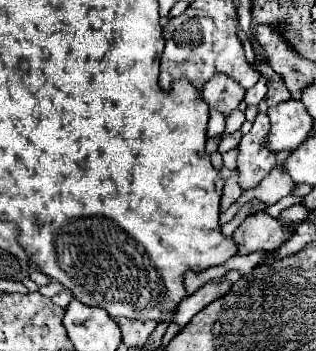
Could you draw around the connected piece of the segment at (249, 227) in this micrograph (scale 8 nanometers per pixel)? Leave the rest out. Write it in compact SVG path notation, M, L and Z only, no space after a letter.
M267 213L249 215L233 233L237 255L249 255L255 251L273 251L291 235L287 223L279 223Z

